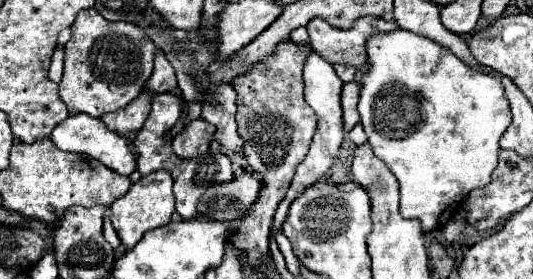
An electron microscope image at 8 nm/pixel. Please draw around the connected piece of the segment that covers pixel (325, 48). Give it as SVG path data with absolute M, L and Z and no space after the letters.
M322 18L311 20L306 26L309 42L329 64L347 64L361 68L367 64L365 42L371 34L389 32L397 28L397 22L383 18L359 18L351 30L339 30L327 24Z

